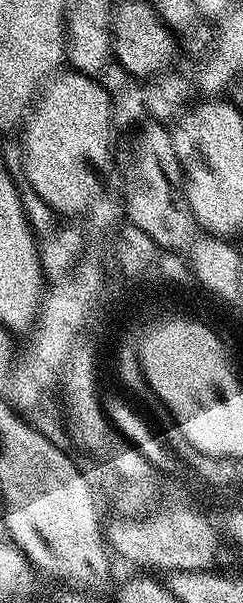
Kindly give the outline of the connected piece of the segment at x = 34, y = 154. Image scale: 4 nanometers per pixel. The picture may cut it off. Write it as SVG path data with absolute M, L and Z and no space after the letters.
M73 70L67 73L67 76L59 75L51 79L24 121L26 133L22 136L22 168L26 171L26 180L30 183L31 190L48 207L55 208L58 212L67 212L70 218L74 218L77 212L89 213L92 202L102 189L104 177L107 175L106 167L109 169L112 164L112 96L98 85L97 79Z

